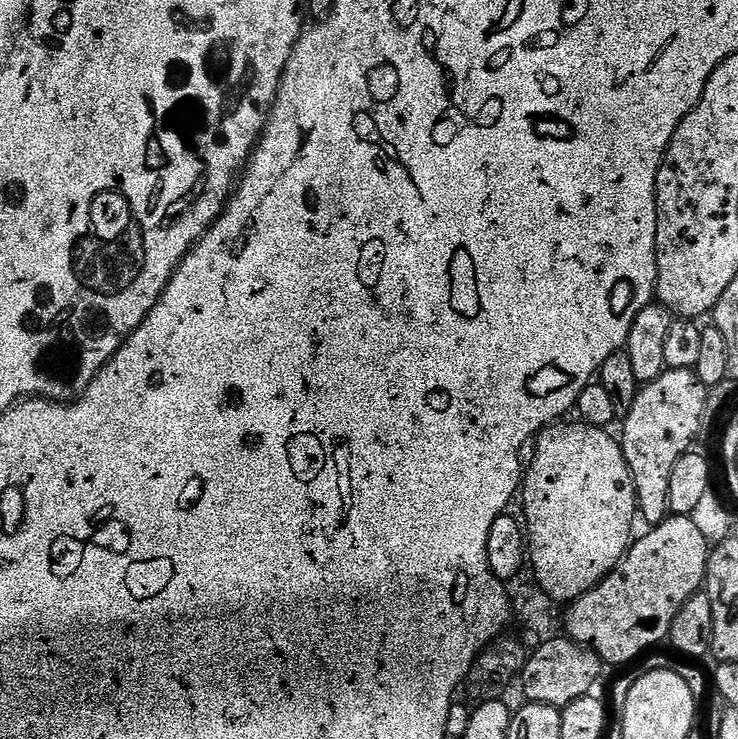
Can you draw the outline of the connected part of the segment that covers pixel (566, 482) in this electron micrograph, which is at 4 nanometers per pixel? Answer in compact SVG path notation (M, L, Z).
M575 422L549 424L535 437L536 453L522 476L522 500L526 521L526 552L536 583L555 602L571 602L585 596L620 564L633 543L632 523L637 523L636 487L619 439L611 431Z

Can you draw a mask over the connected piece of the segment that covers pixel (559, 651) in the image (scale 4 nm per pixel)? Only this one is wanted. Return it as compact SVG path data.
M571 638L545 640L537 652L528 657L518 677L519 687L524 687L523 699L530 704L545 704L564 709L570 702L589 695L600 680L602 661L591 648L576 643Z

